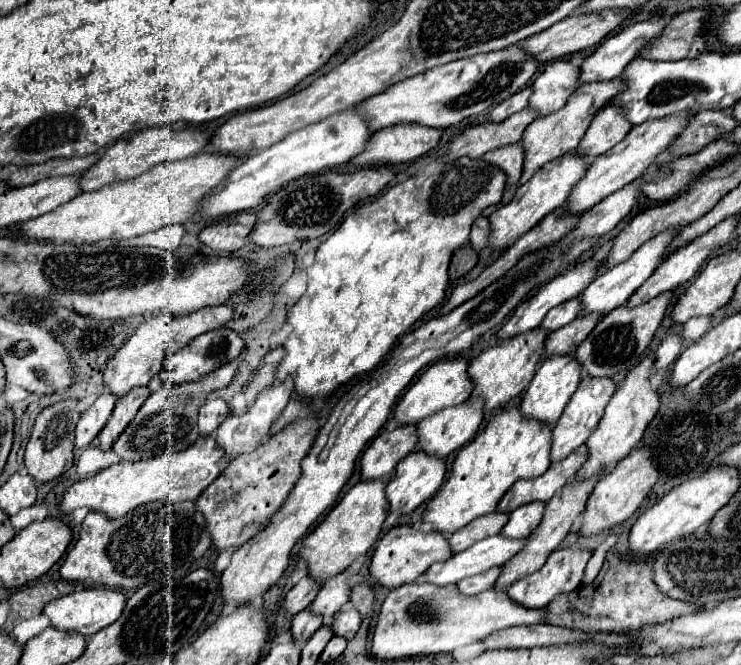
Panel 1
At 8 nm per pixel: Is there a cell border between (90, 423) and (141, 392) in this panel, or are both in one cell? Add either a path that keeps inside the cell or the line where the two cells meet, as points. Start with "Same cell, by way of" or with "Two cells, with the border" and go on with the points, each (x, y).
Two cells, with the border (97, 437), (109, 421), (118, 397)

